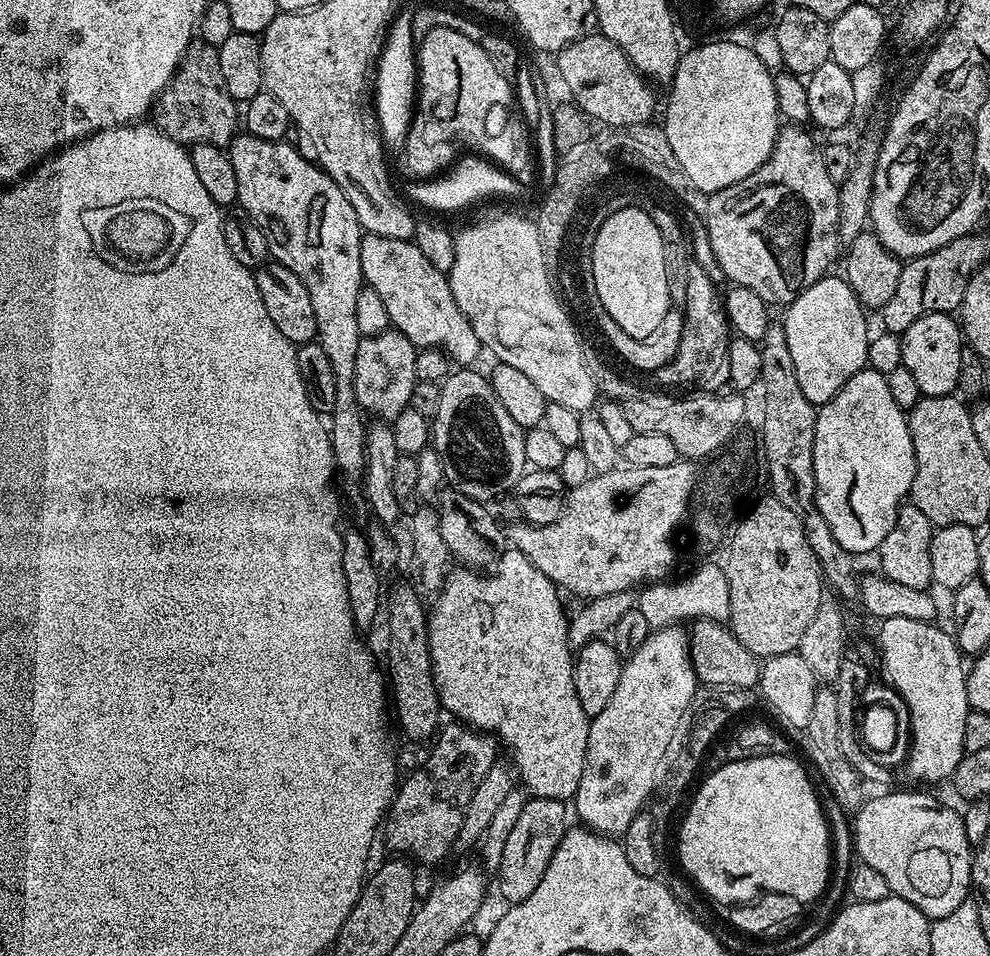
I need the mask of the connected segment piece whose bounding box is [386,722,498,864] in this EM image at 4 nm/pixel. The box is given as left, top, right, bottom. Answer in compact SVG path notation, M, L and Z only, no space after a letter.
M448 723L439 729L428 761L413 776L405 780L403 777L386 817L388 844L396 851L393 853L403 854L413 861L421 860L424 864L436 864L448 851L453 851L466 806L470 806L478 782L486 778L486 770L498 760L498 744L491 735L478 732L467 724Z

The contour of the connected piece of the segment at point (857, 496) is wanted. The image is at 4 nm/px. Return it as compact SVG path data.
M865 366L830 402L819 405L814 430L814 482L816 483L816 505L830 525L838 546L847 552L875 553L880 544L890 534L894 518L912 491L916 455L914 442L910 438L908 417L905 409L894 402L890 395L888 377L875 369Z

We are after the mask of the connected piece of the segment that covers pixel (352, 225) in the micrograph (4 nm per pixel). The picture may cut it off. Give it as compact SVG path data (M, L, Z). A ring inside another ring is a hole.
M237 134L226 148L230 158L230 166L234 166L234 175L238 180L236 199L239 207L255 220L256 225L266 234L268 251L275 263L286 266L298 274L302 286L306 286L306 294L310 294L310 303L314 306L316 319L316 340L326 350L326 358L330 358L330 367L334 369L336 397L330 413L328 437L332 443L332 459L335 467L344 476L359 481L366 471L366 442L368 441L368 424L366 413L360 407L358 394L354 386L354 365L358 358L358 346L361 342L358 322L354 315L357 309L358 294L364 284L362 262L360 261L360 238L362 229L354 214L354 206L342 194L342 190L329 178L324 169L308 160L288 142L279 140L263 140L257 136Z

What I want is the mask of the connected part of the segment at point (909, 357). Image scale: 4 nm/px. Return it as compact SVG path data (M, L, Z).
M931 312L920 316L900 336L901 362L918 381L921 396L950 396L957 391L959 363L964 344L962 329L947 312Z

